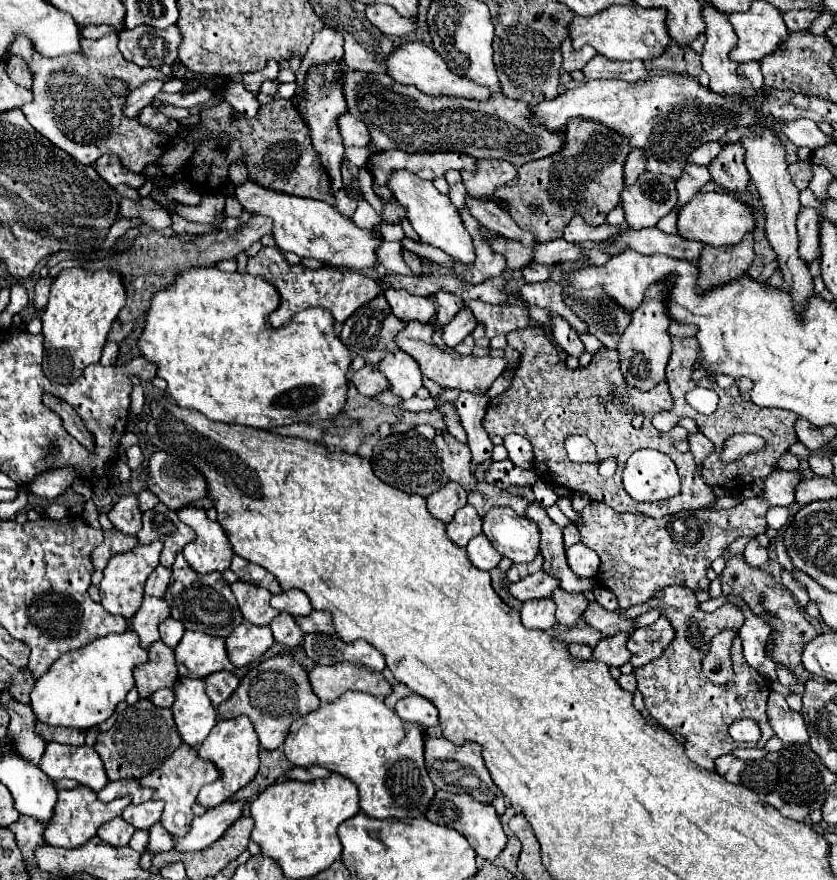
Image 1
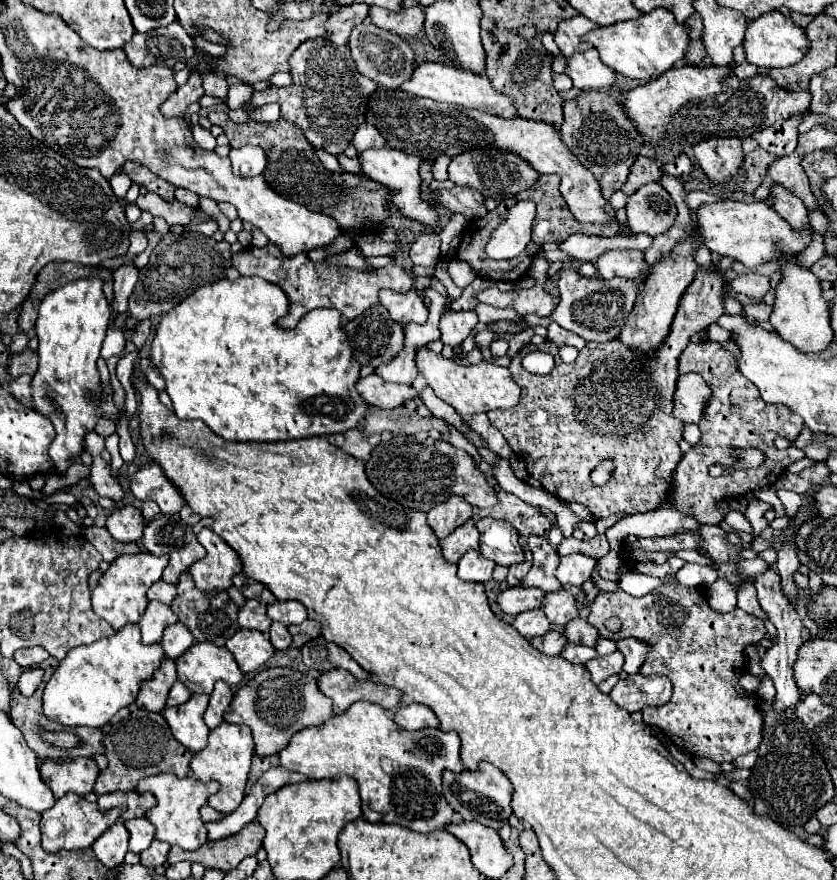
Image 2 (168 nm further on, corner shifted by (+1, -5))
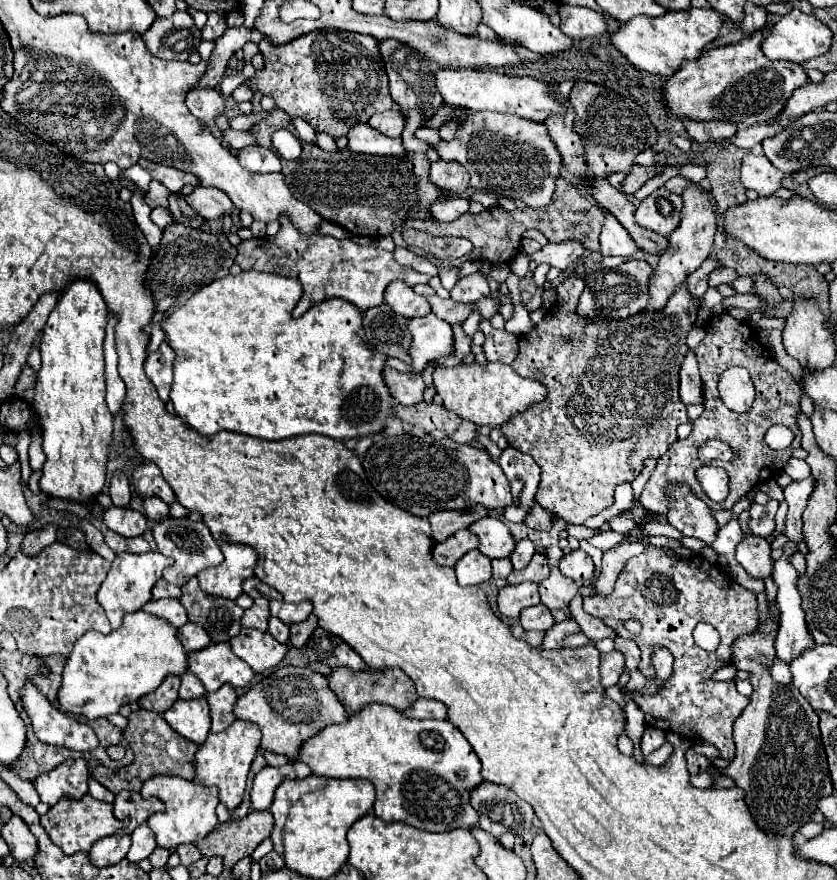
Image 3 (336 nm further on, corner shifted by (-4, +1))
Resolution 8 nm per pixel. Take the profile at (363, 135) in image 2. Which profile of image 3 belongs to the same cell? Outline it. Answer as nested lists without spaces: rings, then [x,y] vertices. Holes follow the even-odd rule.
[[[390,109],[384,113],[376,113],[368,121],[370,127],[384,133],[386,137],[400,137],[404,131],[404,115],[398,109]]]

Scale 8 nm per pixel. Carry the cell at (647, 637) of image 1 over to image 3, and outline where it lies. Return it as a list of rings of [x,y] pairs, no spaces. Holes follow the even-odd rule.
[[[616,637],[614,641],[616,641],[616,649],[620,653],[624,653],[624,657],[626,657],[626,667],[628,669],[636,669],[638,663],[640,663],[640,649],[638,649],[638,645],[634,641],[628,641],[628,639],[622,639],[622,637]]]

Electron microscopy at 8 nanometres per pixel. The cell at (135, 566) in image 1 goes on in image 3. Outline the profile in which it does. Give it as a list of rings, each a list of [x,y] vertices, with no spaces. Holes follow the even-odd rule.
[[[148,551],[142,555],[134,555],[134,553],[116,555],[116,559],[112,561],[112,569],[108,571],[102,587],[98,589],[98,603],[104,607],[112,629],[120,627],[122,617],[126,613],[136,613],[150,601],[150,591],[152,591],[154,583],[162,577],[164,567],[168,567],[172,563],[174,563],[172,557],[164,557],[158,551]]]

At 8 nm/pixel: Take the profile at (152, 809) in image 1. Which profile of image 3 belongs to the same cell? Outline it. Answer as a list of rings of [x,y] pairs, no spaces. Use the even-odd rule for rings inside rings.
[[[142,823],[140,827],[136,827],[132,831],[132,847],[130,847],[126,859],[132,863],[138,863],[138,861],[146,859],[154,849],[156,849],[156,837],[148,829],[148,825]]]

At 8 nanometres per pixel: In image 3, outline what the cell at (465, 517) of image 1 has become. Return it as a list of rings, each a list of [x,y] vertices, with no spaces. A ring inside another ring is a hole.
[[[460,529],[456,531],[456,535],[448,537],[446,541],[436,543],[432,549],[432,555],[436,563],[454,567],[462,555],[466,555],[470,549],[476,549],[476,547],[478,547],[478,537],[468,529]]]

